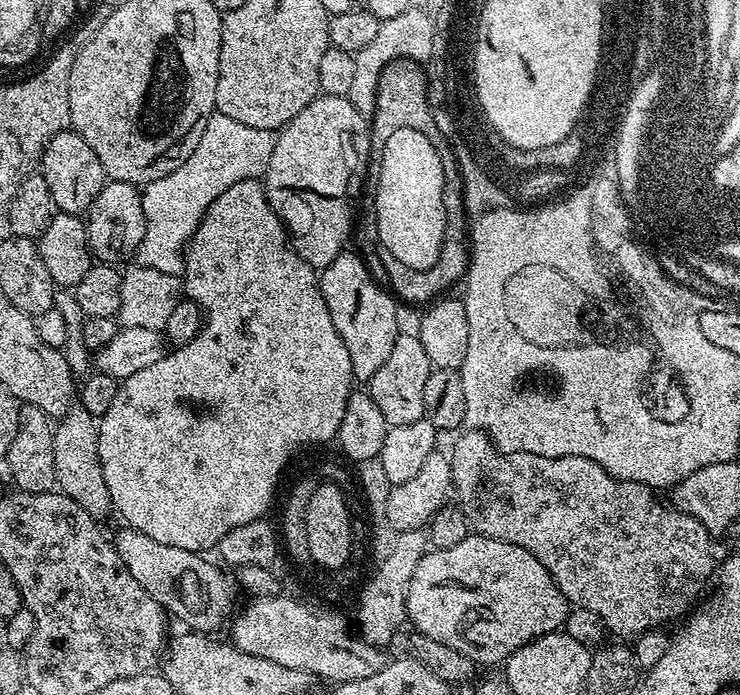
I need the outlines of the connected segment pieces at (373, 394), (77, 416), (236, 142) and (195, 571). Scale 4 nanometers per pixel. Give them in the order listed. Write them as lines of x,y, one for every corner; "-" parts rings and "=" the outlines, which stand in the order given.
401,334
396,337
394,346
390,349
390,358
382,362
379,370
366,381
366,391
378,410
382,410
382,418
390,426
410,426
410,422
425,419
424,395
426,378
430,378
433,366
430,358
426,358
426,349
422,347
419,335
=
79,404
69,408
53,429
54,438
54,468
59,491
73,498
87,513
97,520
111,513
112,499
106,487
102,473
101,458
98,457
99,423
85,408
=
213,112
206,130
202,130
202,139
194,149
194,154
178,166
166,178
143,185
140,197
142,210
146,214
146,234
134,257
135,263
162,270
162,274
180,276
184,272
184,253
189,240
195,234
206,210
230,186
243,180
263,177
268,168
270,154
274,154
276,132
258,130
258,126
242,126
226,114
=
124,526
114,536
114,543
126,570
134,574
138,586
142,586
163,606
165,613
177,616
188,623
189,629
201,634
215,633
220,623
230,616
228,603
232,592
228,589
228,580
224,577
223,567
215,568
203,555
182,550
178,546
166,546
166,542
154,542
138,530

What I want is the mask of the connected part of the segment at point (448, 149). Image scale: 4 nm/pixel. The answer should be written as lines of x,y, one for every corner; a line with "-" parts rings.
437,135
434,143
440,150
440,161
444,167
444,182
446,185
446,225
444,227
444,245
440,251
438,262
431,270
419,272
394,258
386,246
378,238
378,222
376,221
376,195
378,194
379,163
372,162
362,185
362,191
358,197
358,223
354,228
355,239
360,239
359,255
364,257
373,278
387,286
397,301
405,300
408,304
420,304
427,306
437,298
443,297
444,292
451,284
458,285
465,279
470,263
469,221
464,210
464,183
458,166
458,158
454,154
452,144
444,135

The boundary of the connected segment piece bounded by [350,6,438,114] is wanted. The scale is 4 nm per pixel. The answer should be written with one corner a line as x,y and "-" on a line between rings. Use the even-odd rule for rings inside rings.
419,6
407,8
402,14
398,14
398,18
383,21
374,42
370,42
366,50
355,53
354,90
350,99
359,112
368,114
373,111
376,103
376,83
380,80
382,70
390,61
405,59
428,62
433,59
438,24
433,17
432,20

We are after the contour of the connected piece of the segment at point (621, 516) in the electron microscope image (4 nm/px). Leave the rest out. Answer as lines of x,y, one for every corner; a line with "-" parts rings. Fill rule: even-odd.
464,430
460,434
461,436
457,438
452,452
450,451
452,487
455,499
458,501
458,507
466,514
471,531
502,542
510,542
514,546
522,546
522,550
530,550
530,554
534,554
534,558
538,558
538,562
542,562
542,566
546,566
546,570
554,578
558,590
564,595
564,599
568,601
569,605
585,608
590,610
591,613
598,614
598,617
604,623
605,629
611,635
612,632
616,635
613,637
635,638
642,635
646,630
667,625
667,620
678,619
677,621
679,621
697,603
697,601
695,602
696,595
703,590
704,583
711,576
713,579
718,568
718,556
716,560
716,552
712,549
713,535
708,532
706,526
698,518
689,516
673,507
671,503
665,502
663,504
656,497
659,495
648,485
633,480
617,480
615,476
603,470
564,472
565,458
542,458
538,454
530,454
529,452
502,452
492,443
487,432

